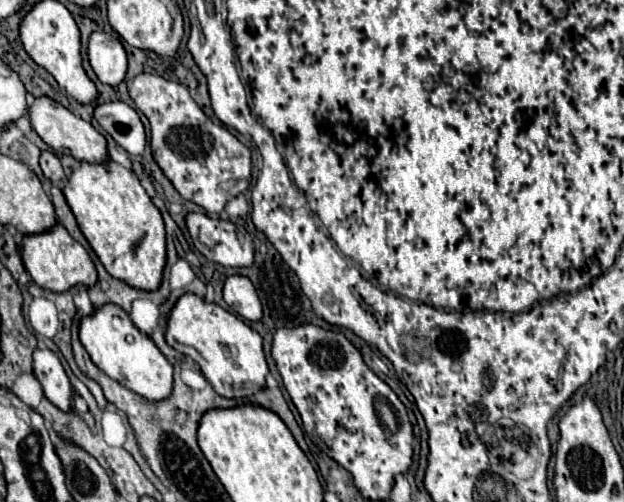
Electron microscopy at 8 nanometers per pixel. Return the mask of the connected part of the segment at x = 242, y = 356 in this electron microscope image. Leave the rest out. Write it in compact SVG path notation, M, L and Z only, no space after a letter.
M194 294L182 296L168 316L166 342L196 360L222 398L246 398L266 386L268 364L262 350L262 336L218 304L208 304Z

